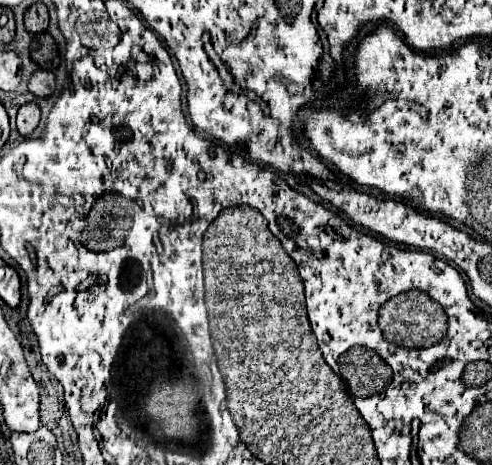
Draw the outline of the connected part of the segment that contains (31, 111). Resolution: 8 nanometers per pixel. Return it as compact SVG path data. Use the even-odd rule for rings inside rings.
M25 103L21 105L19 113L17 113L17 129L21 135L31 135L41 119L41 109L37 107L37 103Z

